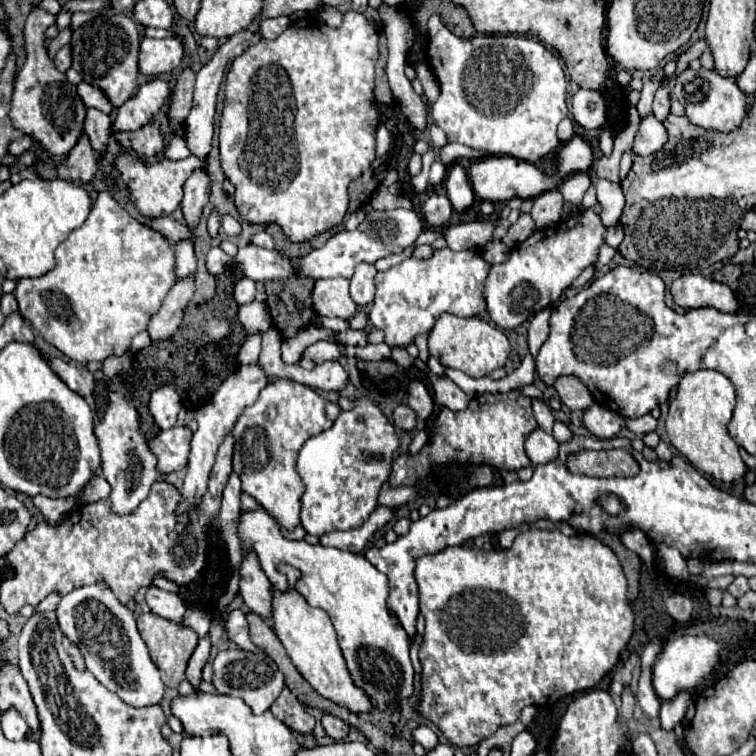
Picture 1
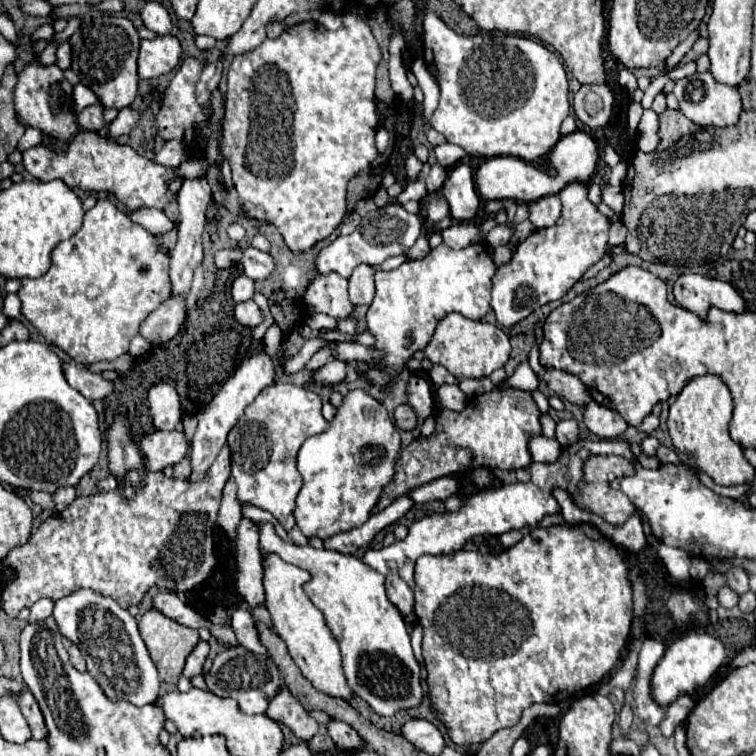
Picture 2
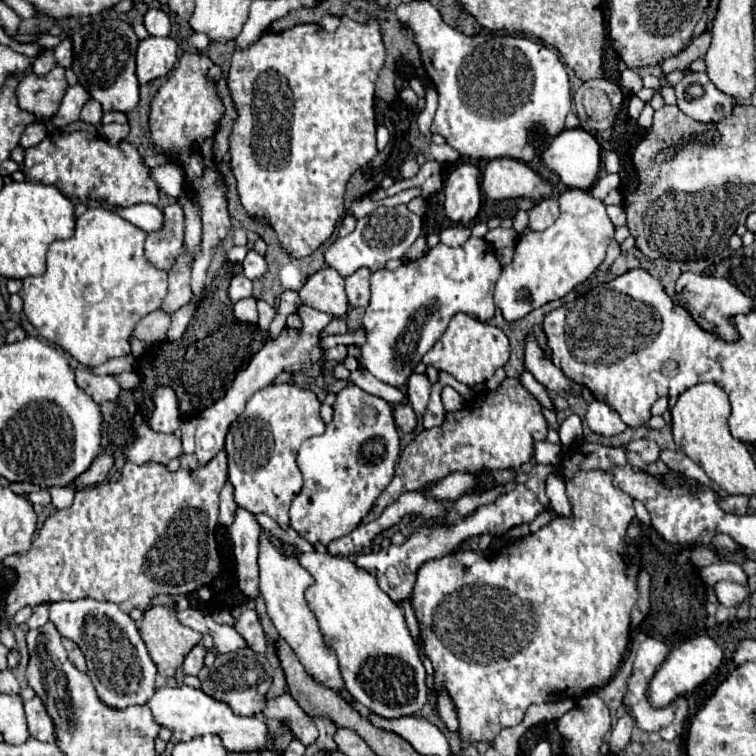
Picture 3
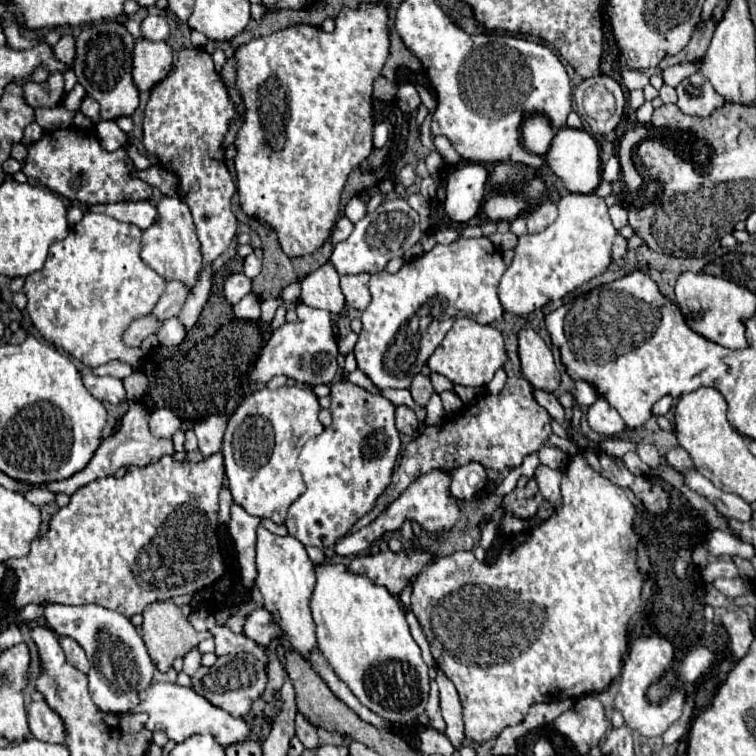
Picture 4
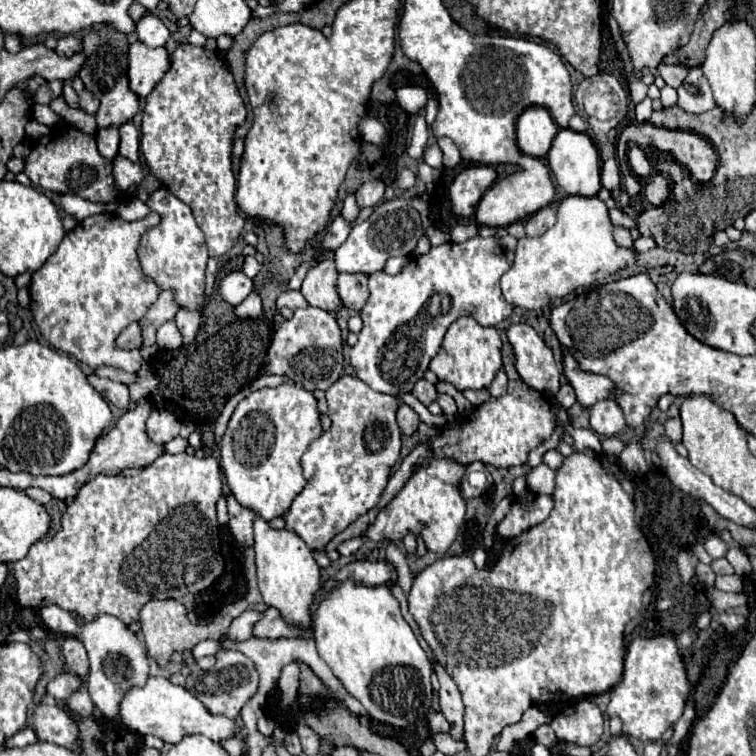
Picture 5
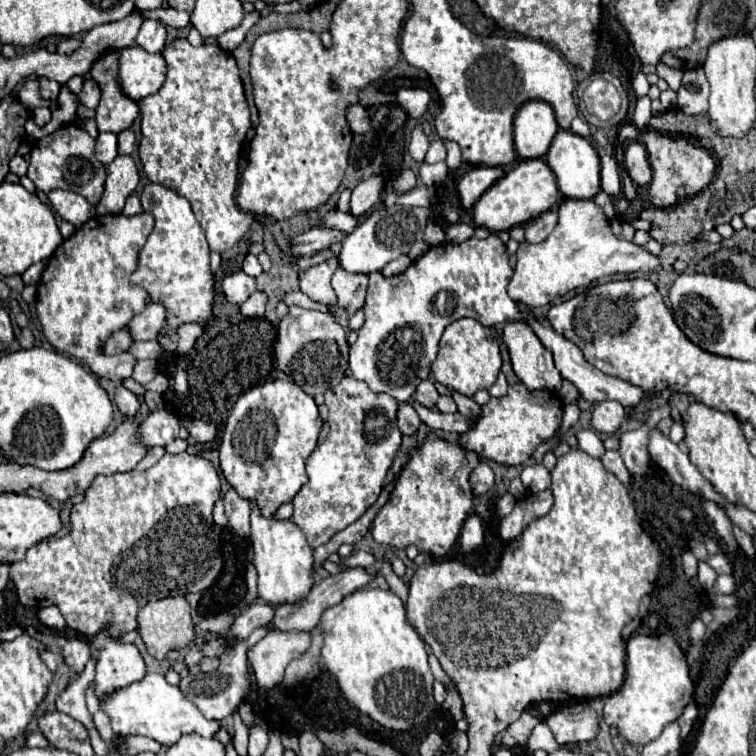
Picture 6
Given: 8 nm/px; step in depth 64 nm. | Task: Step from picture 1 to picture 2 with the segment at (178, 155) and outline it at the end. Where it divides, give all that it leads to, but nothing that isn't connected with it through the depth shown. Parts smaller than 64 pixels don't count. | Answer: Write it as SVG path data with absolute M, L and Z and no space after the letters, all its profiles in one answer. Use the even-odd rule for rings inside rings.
M175 139L165 142L163 148L156 153L153 162L164 166L179 166L188 157L186 147Z

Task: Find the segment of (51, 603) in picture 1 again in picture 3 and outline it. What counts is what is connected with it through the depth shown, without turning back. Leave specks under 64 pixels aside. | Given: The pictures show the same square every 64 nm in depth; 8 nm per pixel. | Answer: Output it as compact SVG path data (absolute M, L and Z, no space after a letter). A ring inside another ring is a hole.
M44 602L44 604L34 606L34 612L32 612L30 620L28 620L28 626L38 628L38 626L44 626L46 622L48 622L48 604Z

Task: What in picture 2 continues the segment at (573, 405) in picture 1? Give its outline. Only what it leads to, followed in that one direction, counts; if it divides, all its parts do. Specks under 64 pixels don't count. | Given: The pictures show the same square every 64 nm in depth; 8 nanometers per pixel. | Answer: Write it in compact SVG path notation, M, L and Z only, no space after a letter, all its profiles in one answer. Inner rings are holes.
M532 346L530 350L530 366L532 370L542 378L546 380L548 388L552 388L560 398L566 398L570 404L578 404L578 406L586 406L592 398L586 390L586 386L572 374L566 374L566 372L560 372L560 370L544 370L538 362L538 346Z

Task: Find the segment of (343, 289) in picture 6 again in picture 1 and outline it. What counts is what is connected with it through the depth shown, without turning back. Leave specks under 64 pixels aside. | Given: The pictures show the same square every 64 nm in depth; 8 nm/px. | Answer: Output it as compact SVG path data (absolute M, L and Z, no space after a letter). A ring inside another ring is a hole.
M358 264L354 276L350 278L350 296L358 306L368 306L374 300L376 286L374 286L374 276L376 276L374 264Z

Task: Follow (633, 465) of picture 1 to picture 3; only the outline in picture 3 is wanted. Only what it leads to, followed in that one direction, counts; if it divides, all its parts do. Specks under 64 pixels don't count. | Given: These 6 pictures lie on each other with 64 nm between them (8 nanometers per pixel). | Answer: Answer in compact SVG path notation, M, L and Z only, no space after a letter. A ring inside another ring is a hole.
M588 470L576 474L570 482L566 482L566 494L572 504L572 516L564 518L558 516L544 528L540 528L534 534L528 534L516 542L512 542L498 558L484 562L484 556L478 556L472 550L456 550L440 560L428 560L420 566L416 574L416 586L412 594L412 606L420 624L422 640L424 640L424 652L430 658L434 666L434 684L436 692L444 690L454 708L456 716L460 722L458 736L462 742L484 742L484 740L494 740L502 728L516 726L522 722L524 712L530 704L542 704L542 702L560 702L564 698L574 698L582 696L584 692L592 688L600 688L606 684L614 672L618 670L622 662L622 654L628 646L628 636L630 636L630 612L636 604L638 592L636 592L636 576L640 570L640 552L636 546L624 542L624 534L628 524L634 520L634 506L632 498L624 494L622 490L612 486L612 474L602 472L602 470Z

